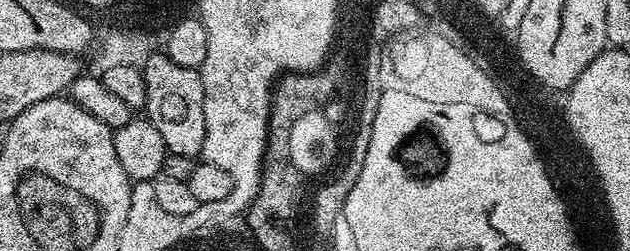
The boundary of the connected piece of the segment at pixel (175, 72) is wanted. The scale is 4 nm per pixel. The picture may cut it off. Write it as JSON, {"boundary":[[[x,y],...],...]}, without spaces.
{"boundary":[[[165,55],[148,56],[141,65],[147,103],[146,120],[161,131],[161,139],[165,143],[168,154],[198,158],[205,149],[205,95],[203,94],[203,78],[200,70],[181,67],[173,63]]]}

